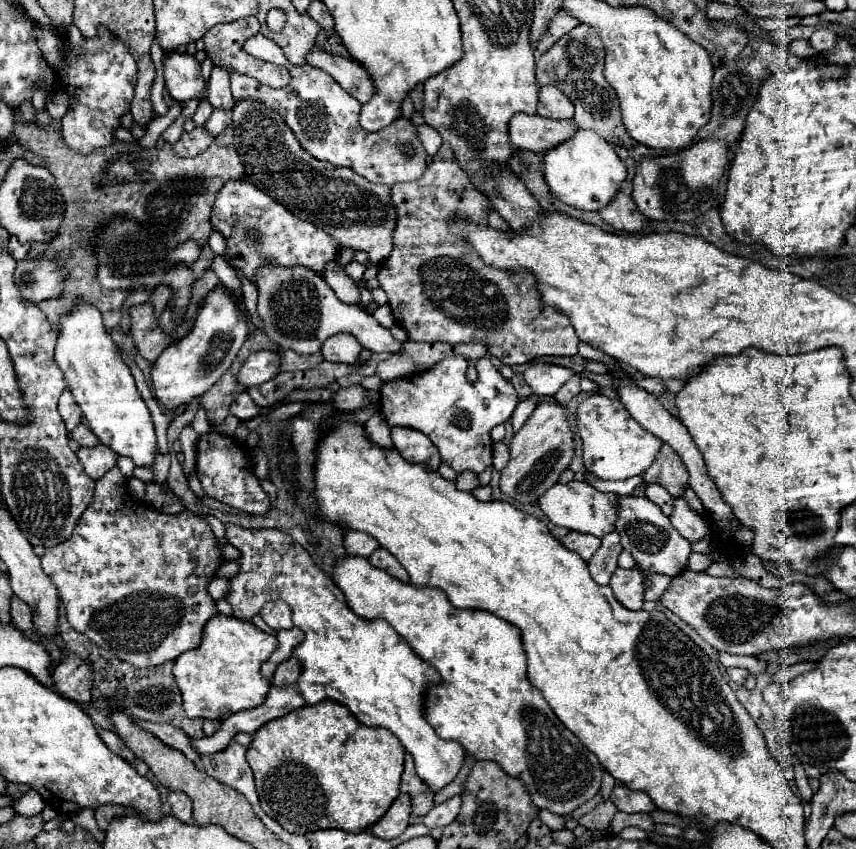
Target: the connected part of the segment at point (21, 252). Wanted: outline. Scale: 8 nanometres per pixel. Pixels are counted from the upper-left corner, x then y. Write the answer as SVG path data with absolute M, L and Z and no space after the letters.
M10 237L8 253L10 253L16 261L22 261L22 259L26 259L26 255L30 253L30 245L24 245L24 243L20 243L16 237Z

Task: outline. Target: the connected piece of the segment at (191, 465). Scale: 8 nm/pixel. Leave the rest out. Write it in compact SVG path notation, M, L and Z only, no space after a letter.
M191 425L185 427L179 436L182 453L184 455L182 467L186 478L189 478L191 473L195 470L197 457L196 445L198 439L199 436Z

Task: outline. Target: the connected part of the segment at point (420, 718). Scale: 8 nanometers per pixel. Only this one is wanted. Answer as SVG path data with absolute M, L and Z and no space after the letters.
M228 525L226 535L234 547L242 551L240 557L240 573L230 579L232 591L226 597L228 603L234 609L236 619L250 621L268 601L286 601L292 607L292 621L296 627L300 627L306 633L306 639L302 645L294 649L294 657L300 657L304 661L304 673L300 675L298 689L302 691L302 697L306 703L316 705L324 699L338 701L340 705L348 707L350 713L368 727L384 727L392 731L404 749L414 757L416 773L418 777L432 789L432 793L438 793L442 787L446 787L464 765L464 749L458 741L444 741L436 735L434 727L428 725L424 717L424 697L432 685L440 685L440 675L432 665L422 661L410 645L392 629L390 623L376 619L368 621L360 615L356 615L346 599L344 593L334 585L332 579L326 577L322 569L314 565L310 555L302 545L298 545L290 535L276 531L276 529L242 529Z

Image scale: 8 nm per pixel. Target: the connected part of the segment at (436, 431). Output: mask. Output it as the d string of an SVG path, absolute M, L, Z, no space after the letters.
M446 357L444 361L440 361L440 365L434 365L432 369L426 369L424 373L414 373L408 377L400 377L396 381L386 381L380 387L380 397L382 397L382 405L380 405L380 413L384 417L384 421L388 423L388 427L410 427L416 431L422 431L438 449L440 459L450 465L458 475L464 471L472 471L472 473L482 473L486 467L492 465L492 439L490 439L490 431L492 427L496 427L498 423L504 423L510 419L512 411L518 405L518 395L512 387L510 381L506 381L500 371L492 365L490 359L482 357L474 363L474 367L478 369L478 381L470 383L466 381L466 369L470 367L466 357Z

